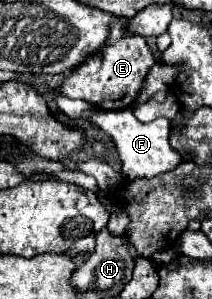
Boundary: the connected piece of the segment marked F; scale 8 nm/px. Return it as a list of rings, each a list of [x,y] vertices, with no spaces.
[[[62,95],[58,97],[58,107],[60,107],[60,111],[64,111],[70,117],[88,117],[88,119],[92,119],[96,127],[100,127],[102,131],[106,131],[114,139],[116,151],[122,159],[122,177],[126,181],[132,181],[134,177],[156,177],[160,173],[166,173],[166,171],[174,169],[182,161],[180,155],[168,143],[170,121],[166,117],[154,119],[152,123],[142,123],[134,117],[130,107],[122,109],[122,111],[104,111],[104,109],[92,111],[86,101],[66,99]]]

